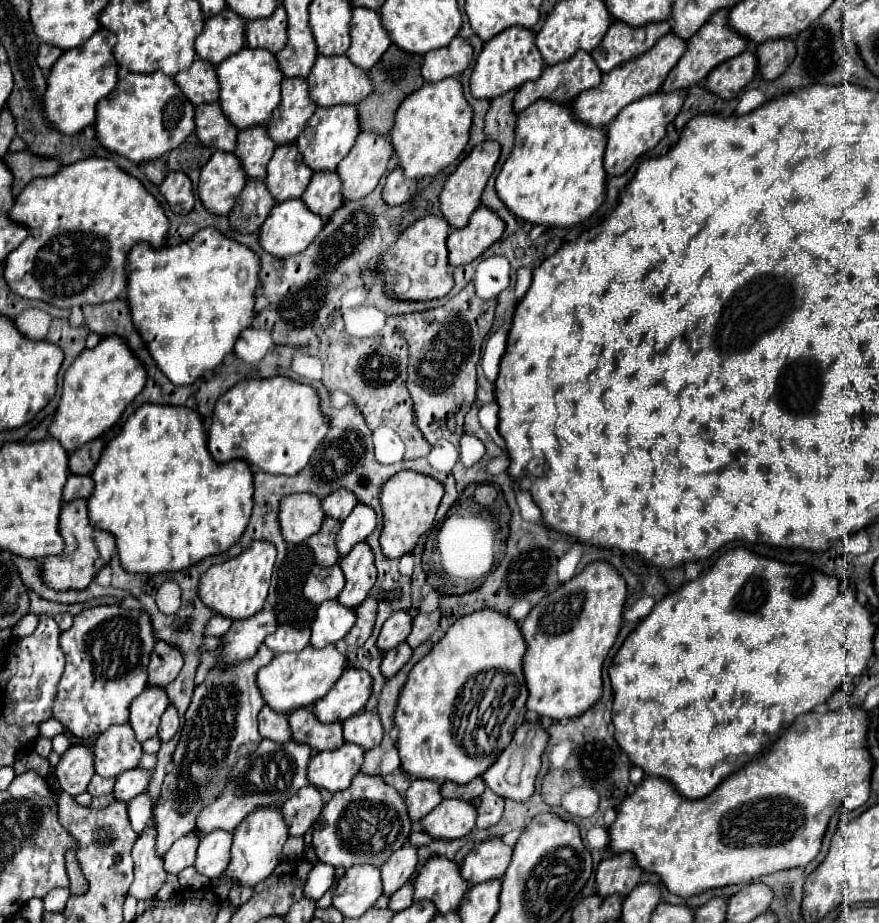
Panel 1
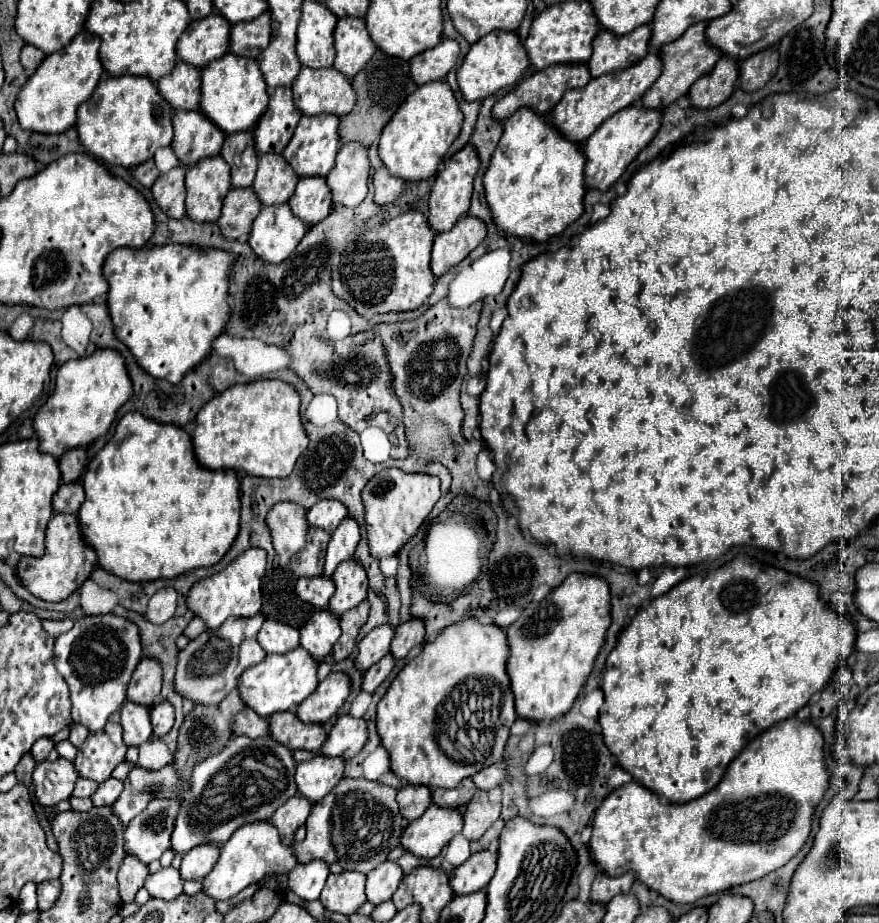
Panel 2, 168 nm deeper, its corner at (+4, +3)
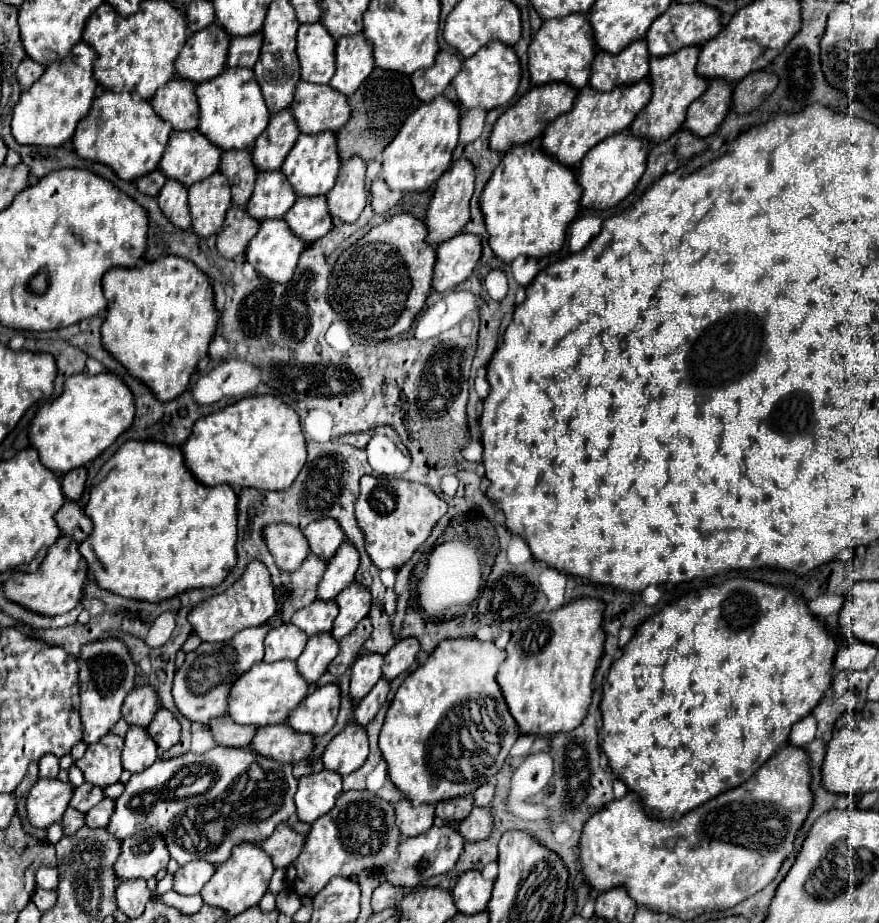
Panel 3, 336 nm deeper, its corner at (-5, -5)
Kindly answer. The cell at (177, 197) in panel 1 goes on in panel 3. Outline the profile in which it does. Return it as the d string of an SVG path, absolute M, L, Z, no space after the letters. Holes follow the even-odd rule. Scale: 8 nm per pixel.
M167 180L167 184L159 192L159 206L163 214L171 220L171 224L183 230L191 228L187 188L179 180Z

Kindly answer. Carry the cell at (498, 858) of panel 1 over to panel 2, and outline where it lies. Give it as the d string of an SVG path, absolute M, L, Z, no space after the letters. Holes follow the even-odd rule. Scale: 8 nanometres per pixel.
M476 852L450 874L450 886L456 896L484 890L496 872L496 854Z

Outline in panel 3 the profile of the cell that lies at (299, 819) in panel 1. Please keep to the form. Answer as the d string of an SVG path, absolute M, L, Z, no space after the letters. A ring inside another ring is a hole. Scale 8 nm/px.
M285 822L285 824L279 824L275 828L273 836L267 838L261 846L273 858L273 864L277 868L287 868L301 854L301 850L305 848L305 836L295 832L291 828L291 824Z

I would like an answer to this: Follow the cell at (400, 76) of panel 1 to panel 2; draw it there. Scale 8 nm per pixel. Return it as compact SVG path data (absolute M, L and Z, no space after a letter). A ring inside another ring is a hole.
M374 52L374 56L366 62L362 72L358 72L352 78L352 88L356 92L356 106L350 114L340 118L338 134L342 136L342 142L360 142L368 148L380 138L382 128L402 106L402 102L416 90L416 84L410 76L410 66L406 60L388 56L384 52Z

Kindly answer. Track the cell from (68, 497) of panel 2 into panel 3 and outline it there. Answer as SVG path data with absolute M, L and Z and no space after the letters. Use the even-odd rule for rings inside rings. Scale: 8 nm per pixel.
M67 500L61 506L61 510L57 512L55 520L57 520L61 532L65 536L75 538L77 542L81 542L87 534L91 534L91 528L93 528L91 518L85 514L85 510L81 508L81 504L75 502L75 500Z

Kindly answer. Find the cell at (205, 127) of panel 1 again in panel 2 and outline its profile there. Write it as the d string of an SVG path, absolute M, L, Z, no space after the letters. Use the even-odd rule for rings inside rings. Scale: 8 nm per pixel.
M178 110L174 114L174 140L170 148L176 152L180 164L194 166L202 158L218 156L222 142L224 134L200 110Z

